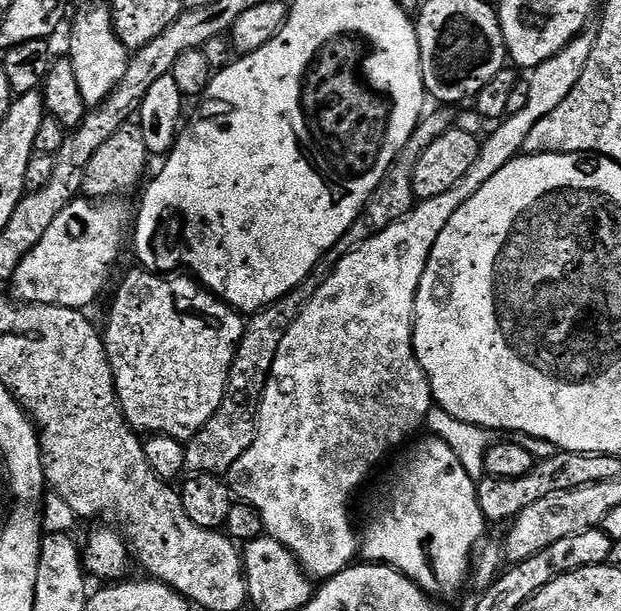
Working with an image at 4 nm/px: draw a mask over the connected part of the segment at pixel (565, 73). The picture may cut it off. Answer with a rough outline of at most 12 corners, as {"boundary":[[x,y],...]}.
{"boundary":[[531,68],[454,189],[342,257],[274,357],[226,479],[313,580],[352,494],[427,424],[412,344],[434,241],[570,97]]}

